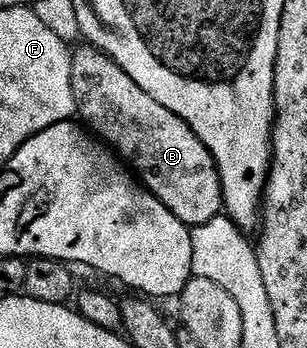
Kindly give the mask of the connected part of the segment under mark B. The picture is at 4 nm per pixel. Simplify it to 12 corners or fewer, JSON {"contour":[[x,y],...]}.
{"contour":[[97,47],[72,88],[103,140],[190,229],[224,211],[210,149]]}

